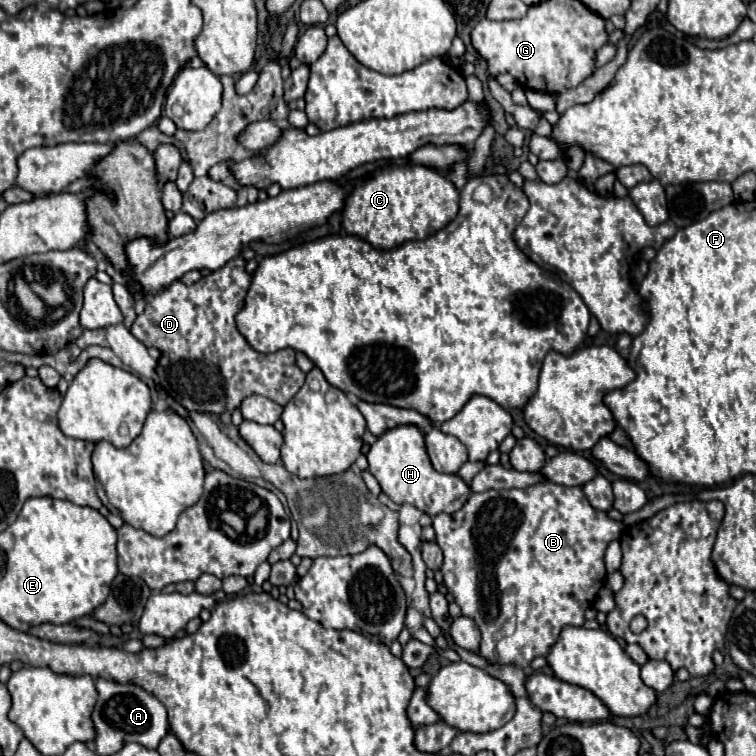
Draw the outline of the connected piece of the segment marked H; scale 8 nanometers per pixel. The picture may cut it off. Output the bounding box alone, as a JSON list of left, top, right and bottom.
[368,426,470,516]

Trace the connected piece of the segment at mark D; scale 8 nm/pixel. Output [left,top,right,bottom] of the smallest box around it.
[132,258,306,414]

